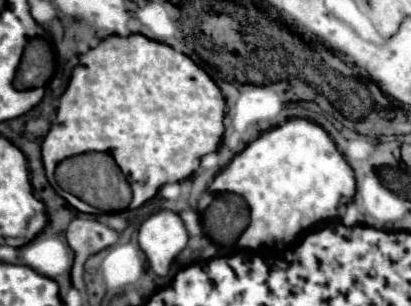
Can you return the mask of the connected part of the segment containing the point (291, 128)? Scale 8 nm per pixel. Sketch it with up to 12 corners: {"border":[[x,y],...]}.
{"border":[[314,121],[248,143],[210,193],[242,193],[237,245],[284,249],[336,219],[352,167]]}

